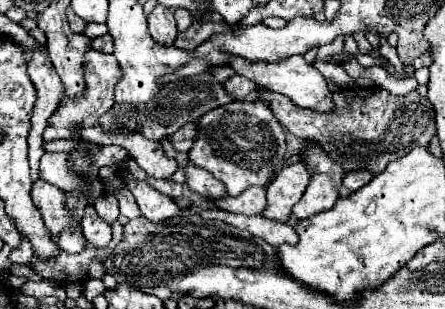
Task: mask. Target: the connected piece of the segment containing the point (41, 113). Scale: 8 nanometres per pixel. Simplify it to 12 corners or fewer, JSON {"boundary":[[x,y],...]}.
{"boundary":[[22,47],[36,103],[28,135],[30,175],[44,155],[42,131],[64,97],[46,51]]}

